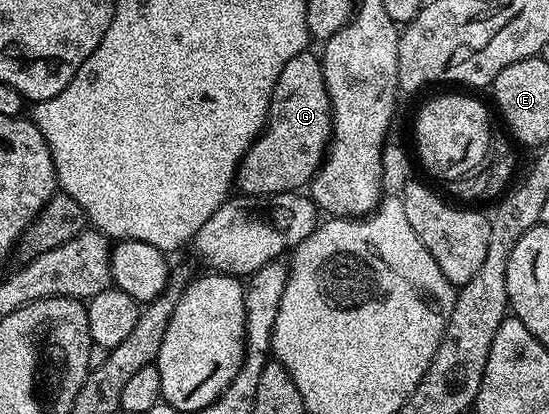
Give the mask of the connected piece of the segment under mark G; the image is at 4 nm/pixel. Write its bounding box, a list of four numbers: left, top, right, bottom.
[235,50,333,198]

